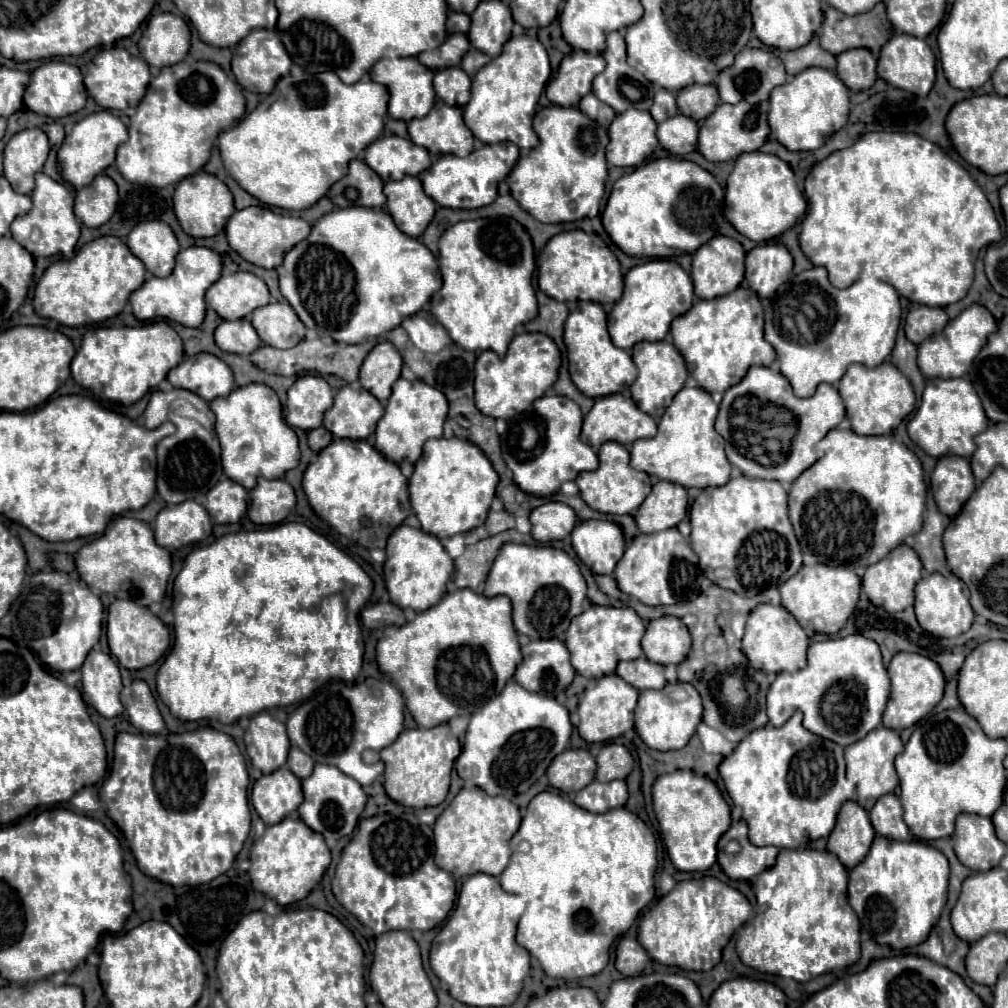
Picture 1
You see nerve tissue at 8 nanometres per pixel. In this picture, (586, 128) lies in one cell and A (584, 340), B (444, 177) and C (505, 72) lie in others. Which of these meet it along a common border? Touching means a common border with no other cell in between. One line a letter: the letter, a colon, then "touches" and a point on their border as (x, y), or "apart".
A: apart
B: touches (510, 169)
C: touches (535, 132)

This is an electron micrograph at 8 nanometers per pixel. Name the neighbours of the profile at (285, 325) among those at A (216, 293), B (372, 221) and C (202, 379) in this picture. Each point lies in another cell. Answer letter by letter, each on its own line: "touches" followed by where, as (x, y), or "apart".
A: touches (258, 307)
B: touches (295, 314)
C: apart

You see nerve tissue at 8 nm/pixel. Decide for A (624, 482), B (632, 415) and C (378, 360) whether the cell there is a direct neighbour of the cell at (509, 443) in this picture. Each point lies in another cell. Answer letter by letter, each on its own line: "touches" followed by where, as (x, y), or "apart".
A: touches (589, 470)
B: touches (582, 439)
C: apart

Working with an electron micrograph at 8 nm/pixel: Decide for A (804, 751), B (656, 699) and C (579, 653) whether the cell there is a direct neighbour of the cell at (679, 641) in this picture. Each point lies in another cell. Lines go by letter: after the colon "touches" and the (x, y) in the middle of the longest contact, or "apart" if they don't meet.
A: apart
B: apart
C: touches (642, 637)

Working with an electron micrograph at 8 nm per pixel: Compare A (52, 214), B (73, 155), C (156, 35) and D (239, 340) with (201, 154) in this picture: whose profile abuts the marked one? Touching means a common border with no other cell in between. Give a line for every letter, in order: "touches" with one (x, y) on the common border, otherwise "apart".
A: apart
B: touches (117, 149)
C: touches (172, 64)
D: apart

